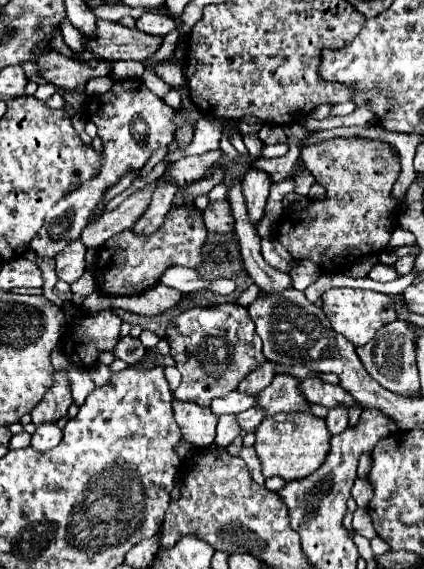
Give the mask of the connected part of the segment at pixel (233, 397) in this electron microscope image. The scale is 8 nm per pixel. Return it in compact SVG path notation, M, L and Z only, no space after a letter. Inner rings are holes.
M230 392L226 396L220 396L220 398L214 398L210 402L210 410L220 418L220 416L226 416L226 414L238 414L238 412L244 412L248 408L256 406L256 396L250 396L250 394L240 394L240 392Z

